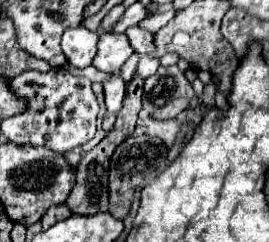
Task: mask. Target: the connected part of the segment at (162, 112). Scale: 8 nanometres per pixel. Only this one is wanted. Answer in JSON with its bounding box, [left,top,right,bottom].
[143,66,195,120]

